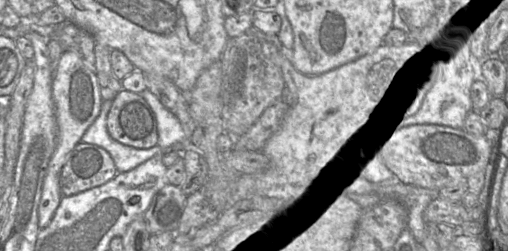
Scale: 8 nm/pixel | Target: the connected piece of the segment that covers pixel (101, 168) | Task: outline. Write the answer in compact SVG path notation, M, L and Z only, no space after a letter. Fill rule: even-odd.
M79 142L67 155L61 169L60 188L64 196L100 186L118 173L110 154L100 146Z

